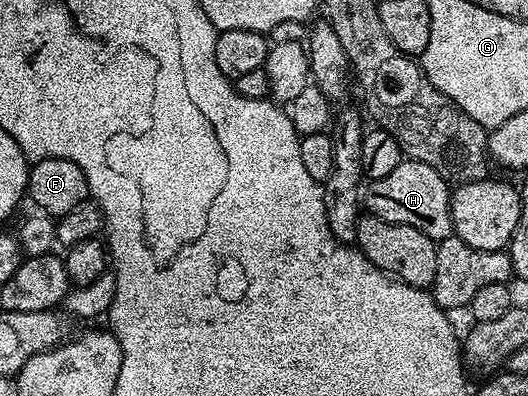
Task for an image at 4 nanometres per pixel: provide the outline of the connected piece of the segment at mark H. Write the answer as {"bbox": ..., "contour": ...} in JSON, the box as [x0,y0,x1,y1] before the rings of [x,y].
{"bbox":[363,160,453,243],"contour":[[[402,160],[399,168],[393,169],[388,176],[372,179],[364,191],[363,206],[376,218],[419,228],[419,232],[423,232],[436,243],[453,234],[450,183],[439,176],[435,168],[422,162]]]}

